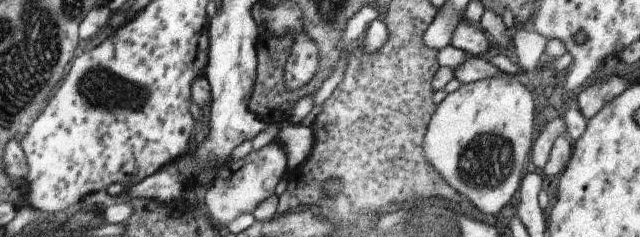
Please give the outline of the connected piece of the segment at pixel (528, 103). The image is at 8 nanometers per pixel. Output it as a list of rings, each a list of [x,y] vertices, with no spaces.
[[[500,73],[499,75],[487,77],[480,81],[462,83],[456,92],[448,94],[448,96],[442,100],[442,103],[437,106],[436,111],[428,124],[423,141],[423,150],[426,161],[450,184],[450,186],[454,186],[460,194],[464,194],[466,198],[470,198],[472,204],[474,204],[478,210],[482,210],[482,212],[486,212],[486,214],[496,214],[496,212],[500,212],[502,208],[509,208],[510,200],[514,194],[516,194],[516,190],[520,187],[531,152],[531,147],[533,146],[534,118],[536,118],[537,110],[533,92],[529,92],[526,86],[520,84],[514,75]]]

